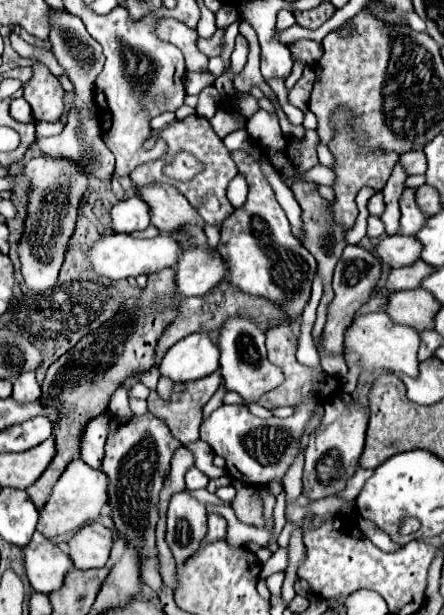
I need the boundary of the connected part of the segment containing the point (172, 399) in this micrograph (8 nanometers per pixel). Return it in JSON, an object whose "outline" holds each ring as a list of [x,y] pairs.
{"outline":[[[219,372],[205,376],[201,380],[191,380],[189,384],[173,384],[173,392],[169,396],[169,400],[163,400],[159,396],[159,392],[151,392],[147,398],[147,406],[149,412],[153,416],[159,416],[161,420],[167,422],[167,426],[171,428],[171,434],[181,442],[181,444],[189,444],[189,442],[197,442],[200,439],[199,426],[201,426],[201,410],[207,404],[207,400],[217,392],[221,384],[221,376]]]}

